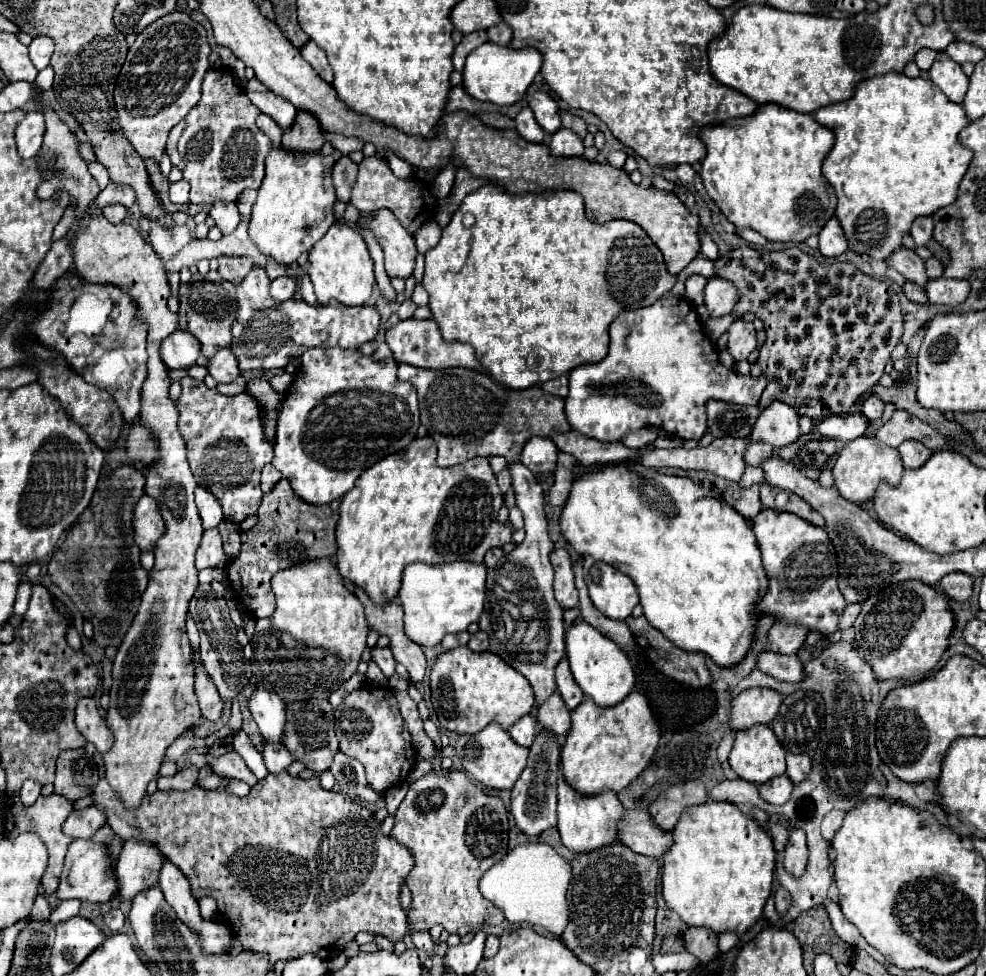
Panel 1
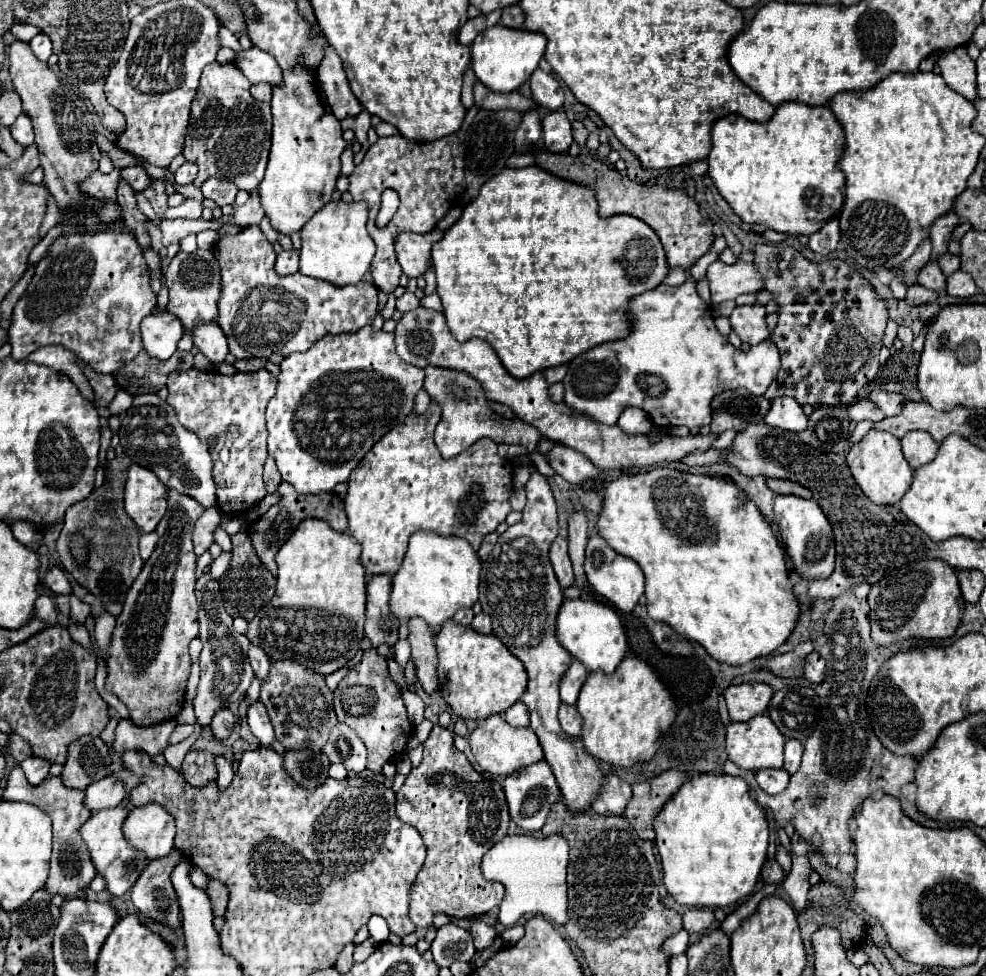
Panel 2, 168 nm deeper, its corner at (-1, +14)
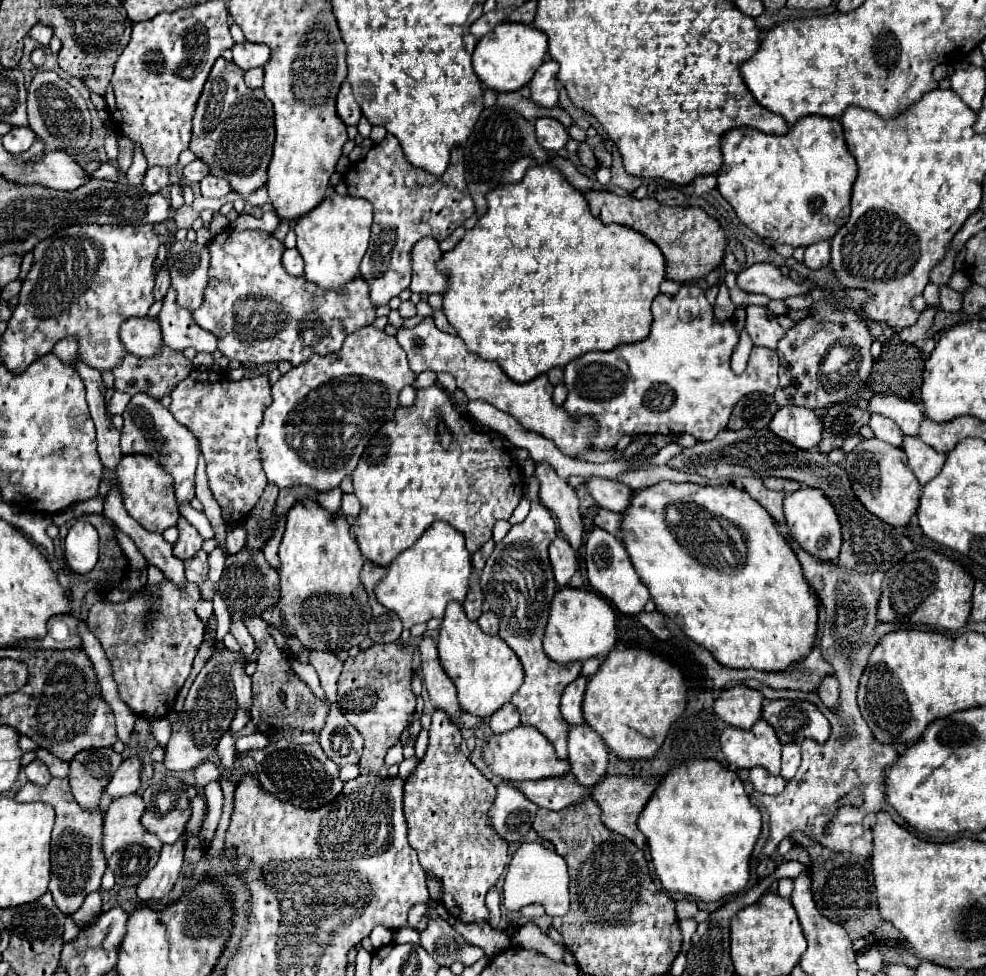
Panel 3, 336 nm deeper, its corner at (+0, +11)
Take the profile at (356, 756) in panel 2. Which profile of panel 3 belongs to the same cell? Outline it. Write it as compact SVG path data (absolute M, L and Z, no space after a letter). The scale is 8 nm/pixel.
M328 703L328 705L330 705L330 713L328 713L328 719L320 733L318 743L336 765L340 765L340 767L348 765L348 763L358 765L358 759L362 753L362 737L346 721L346 717L338 709L338 705L334 705L334 703Z

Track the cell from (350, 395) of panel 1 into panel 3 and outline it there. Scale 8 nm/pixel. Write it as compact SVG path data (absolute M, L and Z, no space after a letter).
M368 325L368 327L360 327L356 333L352 333L350 337L346 337L342 349L338 353L328 353L328 355L318 355L314 353L314 357L310 357L310 361L304 361L304 365L296 365L292 367L286 375L282 375L274 385L272 385L272 403L270 407L264 411L264 421L258 429L258 447L260 447L260 453L262 453L262 467L264 467L264 473L268 477L270 483L278 485L280 489L284 487L298 487L298 485L308 485L316 491L330 491L334 487L340 485L340 481L344 477L350 477L360 461L360 455L362 451L366 449L368 441L376 435L376 431L386 423L386 421L392 421L396 409L400 407L398 403L398 395L400 391L406 387L406 385L412 385L416 381L416 373L410 371L408 367L408 359L406 359L406 353L402 351L402 347L398 345L396 337L392 335L386 335L384 331Z

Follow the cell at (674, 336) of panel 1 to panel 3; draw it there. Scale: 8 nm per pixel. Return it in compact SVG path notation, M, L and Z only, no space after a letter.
M684 283L676 295L656 295L652 301L654 323L650 335L640 343L626 343L612 351L598 351L596 355L582 355L564 367L564 383L568 397L564 409L572 415L594 415L600 425L596 441L598 449L610 449L622 435L640 433L664 433L678 435L690 433L698 441L714 439L726 429L732 407L742 395L748 393L774 393L778 387L778 355L774 349L752 347L748 369L742 375L734 375L730 369L730 355L738 343L738 333L732 323L718 323L712 307L708 305L704 291L696 283Z

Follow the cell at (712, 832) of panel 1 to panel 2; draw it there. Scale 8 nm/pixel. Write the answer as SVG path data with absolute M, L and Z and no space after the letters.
M713 772L689 778L677 794L667 800L667 806L655 816L653 826L657 834L655 846L663 864L663 882L679 904L689 908L725 908L753 892L767 858L769 824L763 808L751 798L743 778Z

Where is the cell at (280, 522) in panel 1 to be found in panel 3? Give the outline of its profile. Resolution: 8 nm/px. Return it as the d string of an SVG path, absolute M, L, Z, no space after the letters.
M280 515L278 517L278 523L276 523L276 529L274 529L274 535L270 537L270 541L264 545L264 549L262 549L262 553L264 553L264 557L266 557L266 561L270 563L270 565L274 565L274 569L278 569L278 545L280 545L280 539L282 539L282 535L284 535L284 523L286 521L286 515Z

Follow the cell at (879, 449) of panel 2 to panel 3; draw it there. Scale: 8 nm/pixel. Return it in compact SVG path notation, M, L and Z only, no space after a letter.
M872 437L862 439L844 461L844 469L848 473L848 479L852 483L852 489L856 497L866 505L870 513L880 517L892 527L908 525L910 517L916 513L918 497L920 497L920 483L906 465L906 457L900 447L886 445L884 441Z

